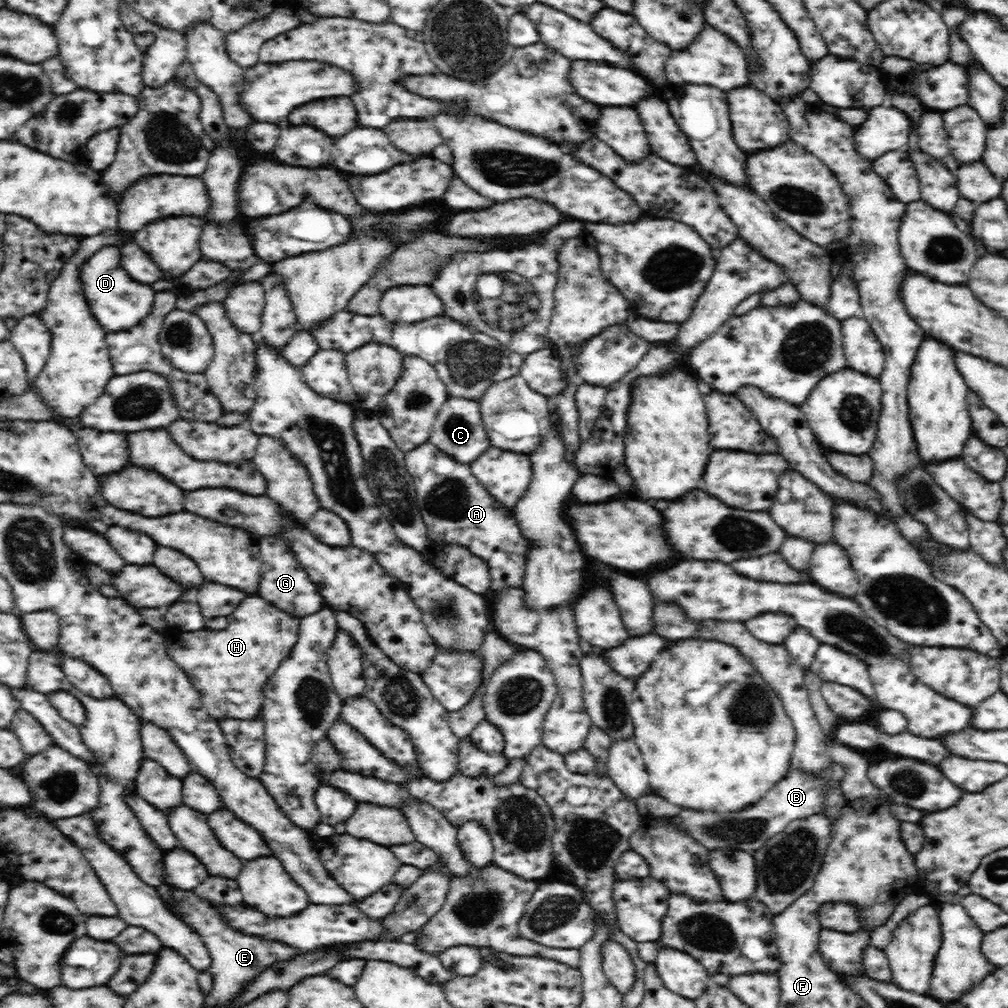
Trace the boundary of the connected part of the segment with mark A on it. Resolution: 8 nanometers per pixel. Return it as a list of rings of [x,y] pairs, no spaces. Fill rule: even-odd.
[[[428,442],[407,452],[405,465],[412,475],[429,541],[468,548],[488,565],[491,590],[497,594],[511,587],[522,587],[530,541],[523,535],[514,510],[499,504],[472,475],[470,464],[462,464]]]

